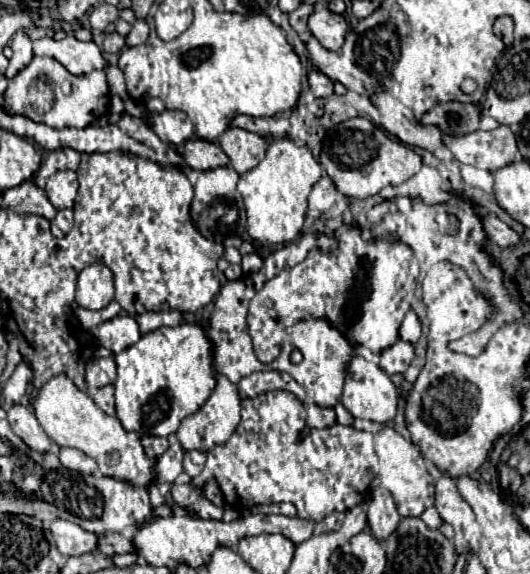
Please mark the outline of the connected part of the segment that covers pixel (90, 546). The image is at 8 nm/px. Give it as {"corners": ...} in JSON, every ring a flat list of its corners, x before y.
{"corners":[[52,520,46,524,56,548,64,554,64,556,80,556,86,552,94,552,94,546,98,544,98,534,90,534,86,530,82,530,80,526,76,526,74,522,66,522,66,520]]}

